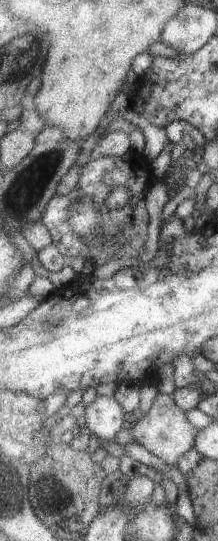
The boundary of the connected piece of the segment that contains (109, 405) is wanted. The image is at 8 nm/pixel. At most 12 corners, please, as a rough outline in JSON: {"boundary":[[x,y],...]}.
{"boundary":[[93,397],[86,422],[99,440],[114,440],[127,410],[114,397]]}

